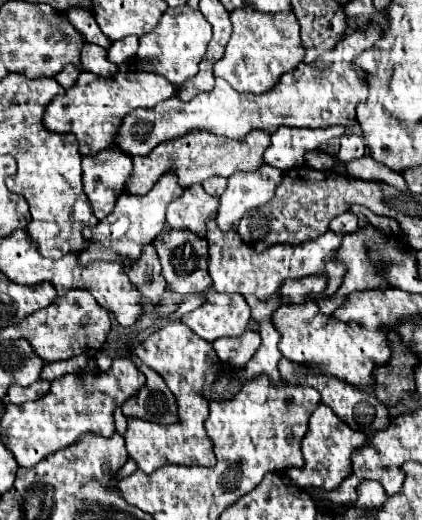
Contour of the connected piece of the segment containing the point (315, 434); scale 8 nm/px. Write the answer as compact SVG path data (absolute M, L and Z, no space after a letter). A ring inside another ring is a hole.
M319 404L311 418L309 418L309 430L301 442L305 466L303 468L287 468L287 476L299 486L313 486L317 490L335 490L349 474L351 474L351 452L355 448L361 448L367 442L367 436L363 432L351 430L341 418L333 414L331 408Z

